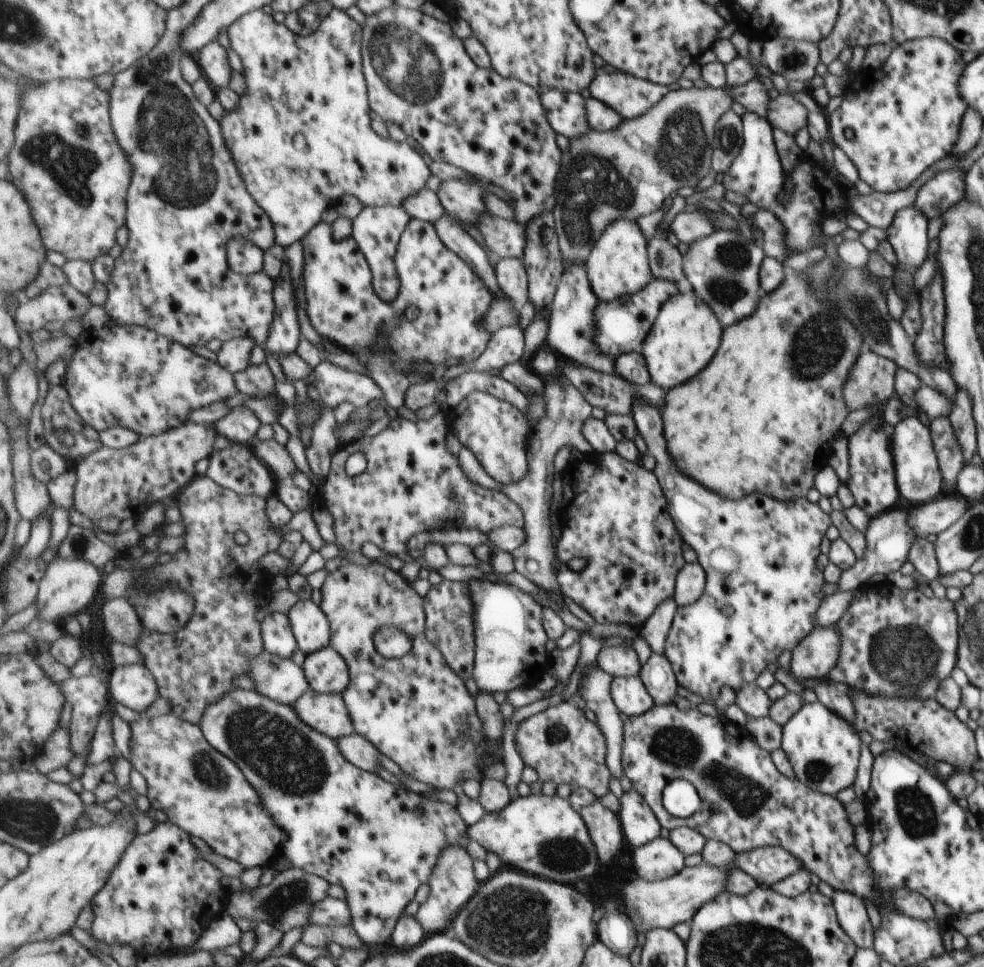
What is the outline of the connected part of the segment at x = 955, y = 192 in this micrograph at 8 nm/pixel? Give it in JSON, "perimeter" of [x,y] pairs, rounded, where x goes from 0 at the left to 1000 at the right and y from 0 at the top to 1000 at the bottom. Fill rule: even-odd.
{"perimeter":[[[975,175],[958,177],[945,184],[933,198],[929,214],[949,226],[980,203],[980,182]]]}

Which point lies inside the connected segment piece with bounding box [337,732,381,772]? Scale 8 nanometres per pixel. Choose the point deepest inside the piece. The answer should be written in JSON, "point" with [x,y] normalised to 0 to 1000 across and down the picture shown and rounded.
{"point":[365,776]}

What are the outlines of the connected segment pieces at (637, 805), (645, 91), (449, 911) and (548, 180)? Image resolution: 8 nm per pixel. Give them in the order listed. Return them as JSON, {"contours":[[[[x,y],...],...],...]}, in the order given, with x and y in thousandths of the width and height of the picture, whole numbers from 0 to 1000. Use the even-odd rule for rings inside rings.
{"contours":[[[[645,815],[634,819],[629,845],[636,868],[645,876],[670,866],[671,852],[662,840],[659,827]]],[[[633,73],[627,75],[609,74],[600,87],[599,94],[605,102],[627,113],[634,124],[654,119],[679,97],[678,90],[668,89],[661,83],[653,83]]],[[[456,876],[448,882],[446,891],[443,893],[441,903],[437,908],[436,928],[426,937],[421,946],[434,968],[457,963],[459,953],[465,943],[488,918],[489,912],[481,904],[481,889],[471,876]]],[[[411,6],[393,7],[374,18],[370,26],[368,58],[370,60],[370,75],[374,83],[375,105],[378,114],[389,125],[395,124],[404,129],[429,157],[437,161],[442,170],[446,170],[449,166],[454,168],[493,188],[493,190],[502,190],[517,199],[521,207],[517,213],[522,217],[524,229],[529,232],[534,231],[536,233],[537,229],[543,223],[554,220],[556,217],[562,219],[567,212],[565,190],[568,189],[570,177],[573,176],[573,157],[570,156],[568,149],[566,149],[566,138],[564,138],[562,130],[556,124],[556,114],[552,112],[552,105],[550,105],[550,99],[548,99],[549,95],[545,91],[535,85],[509,79],[509,75],[506,75],[501,70],[489,69],[477,56],[472,41],[462,37],[457,23],[448,23],[444,19],[431,14],[426,9],[415,9]]]]}

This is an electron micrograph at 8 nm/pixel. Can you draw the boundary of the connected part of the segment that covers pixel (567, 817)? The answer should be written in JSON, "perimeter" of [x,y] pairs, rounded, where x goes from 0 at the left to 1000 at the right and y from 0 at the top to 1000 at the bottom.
{"perimeter":[[[565,822],[526,823],[511,838],[495,842],[477,854],[476,861],[493,879],[507,884],[515,899],[542,902],[543,905],[576,915],[597,908],[603,912],[612,892],[602,861],[589,839],[582,836],[579,827]]]}

